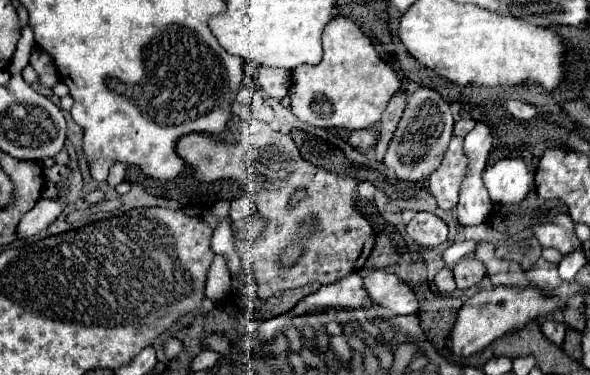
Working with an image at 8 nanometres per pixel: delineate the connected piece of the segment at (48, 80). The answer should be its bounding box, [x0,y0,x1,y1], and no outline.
[30,48,58,90]

